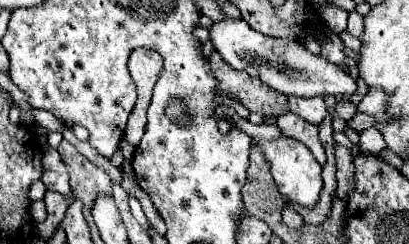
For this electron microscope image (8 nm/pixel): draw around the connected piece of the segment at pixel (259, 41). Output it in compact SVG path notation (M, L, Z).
M226 17L216 21L210 27L210 41L214 49L222 55L222 59L238 71L244 71L256 79L260 79L270 89L290 97L316 97L316 95L342 95L350 97L356 93L356 81L338 65L330 63L324 57L312 55L302 47L302 43L292 43L288 39L276 39L250 29L244 19Z

